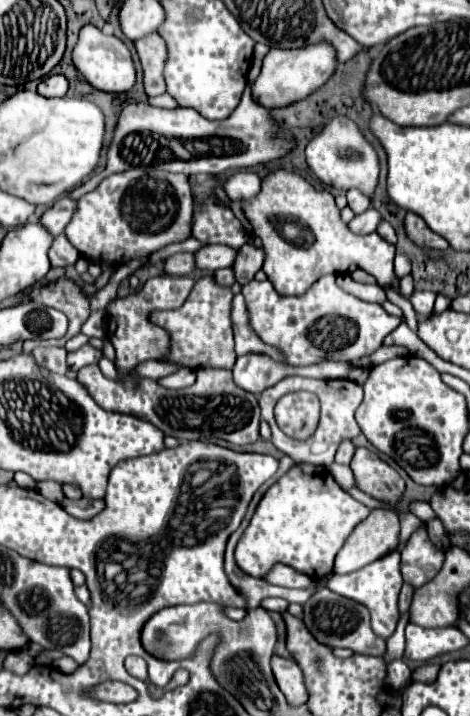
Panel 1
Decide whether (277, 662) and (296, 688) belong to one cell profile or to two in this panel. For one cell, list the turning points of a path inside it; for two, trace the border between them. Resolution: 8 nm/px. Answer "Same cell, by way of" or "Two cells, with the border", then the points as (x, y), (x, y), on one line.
Same cell, by way of (286, 675)

